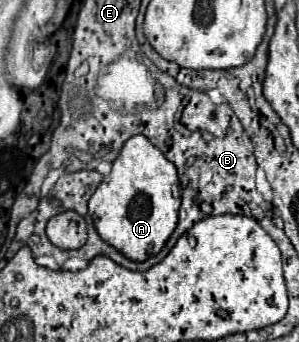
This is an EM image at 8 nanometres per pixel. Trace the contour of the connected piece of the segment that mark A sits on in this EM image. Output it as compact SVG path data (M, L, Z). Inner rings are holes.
M133 135L113 161L111 173L95 189L89 215L105 243L133 261L145 261L149 255L157 255L171 237L179 207L181 185L175 165L145 135Z

